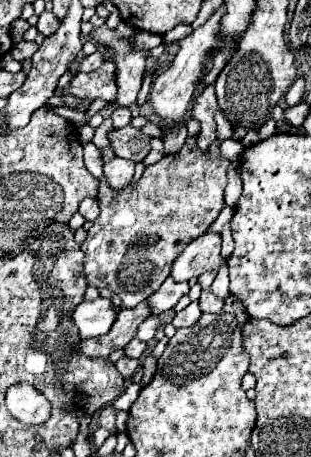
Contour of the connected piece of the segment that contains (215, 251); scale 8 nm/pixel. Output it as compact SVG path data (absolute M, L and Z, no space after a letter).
M202 234L200 238L192 240L184 252L172 262L170 276L176 282L184 282L196 278L210 270L220 270L224 258L220 254L220 236L218 234Z

